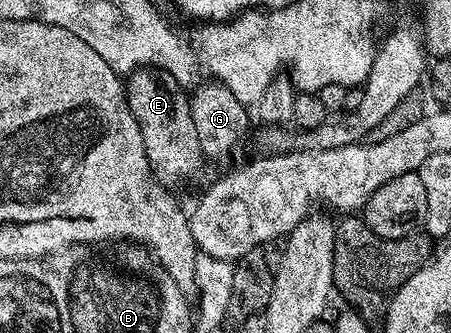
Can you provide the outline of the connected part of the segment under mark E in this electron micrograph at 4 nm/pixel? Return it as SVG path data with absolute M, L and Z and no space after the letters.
M139 68L125 77L126 101L140 126L144 150L148 154L150 169L161 184L174 186L190 180L204 164L200 138L192 122L191 97L172 74L161 70Z

